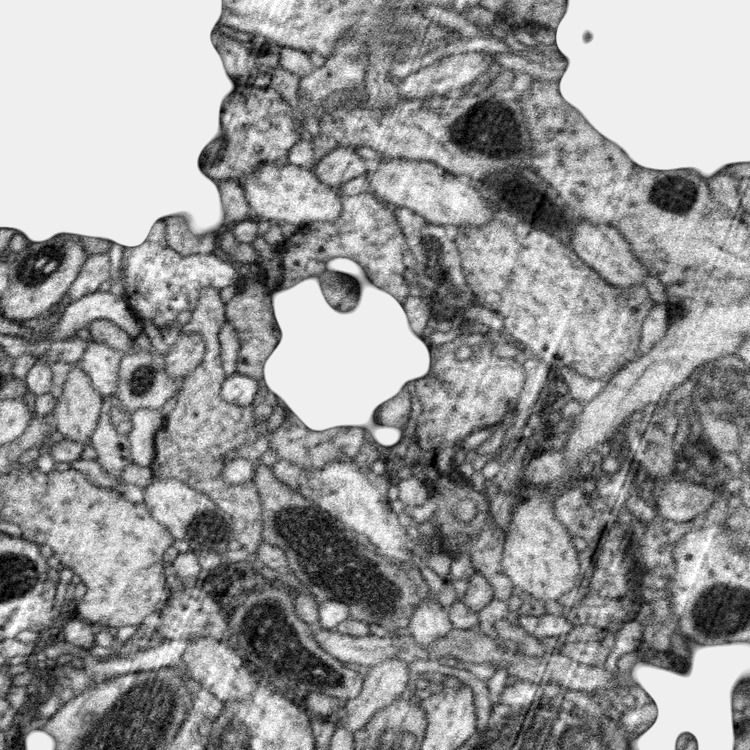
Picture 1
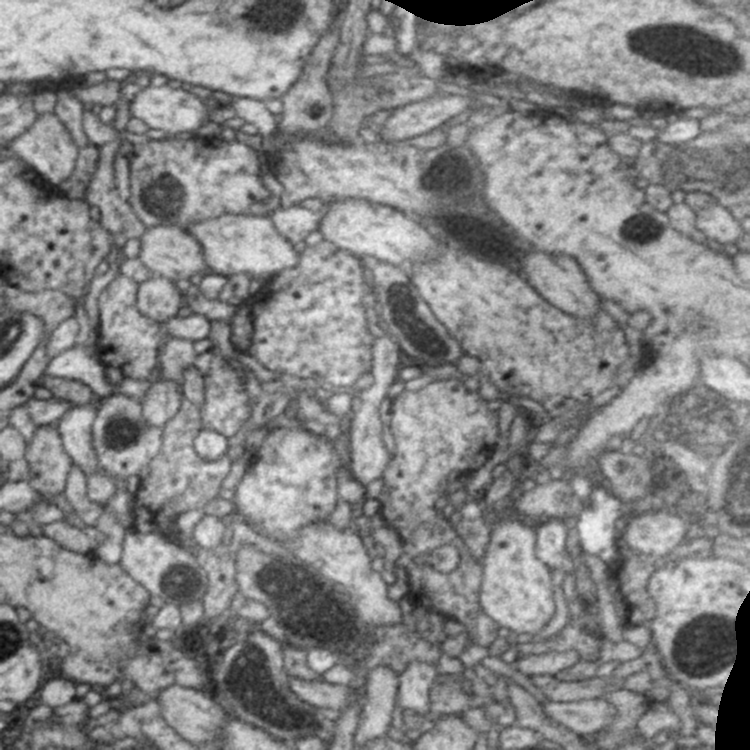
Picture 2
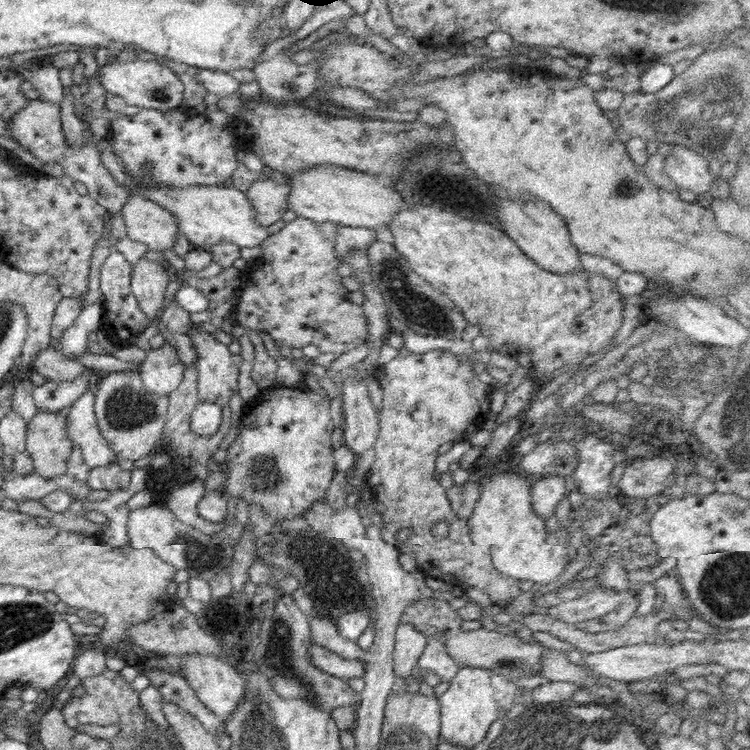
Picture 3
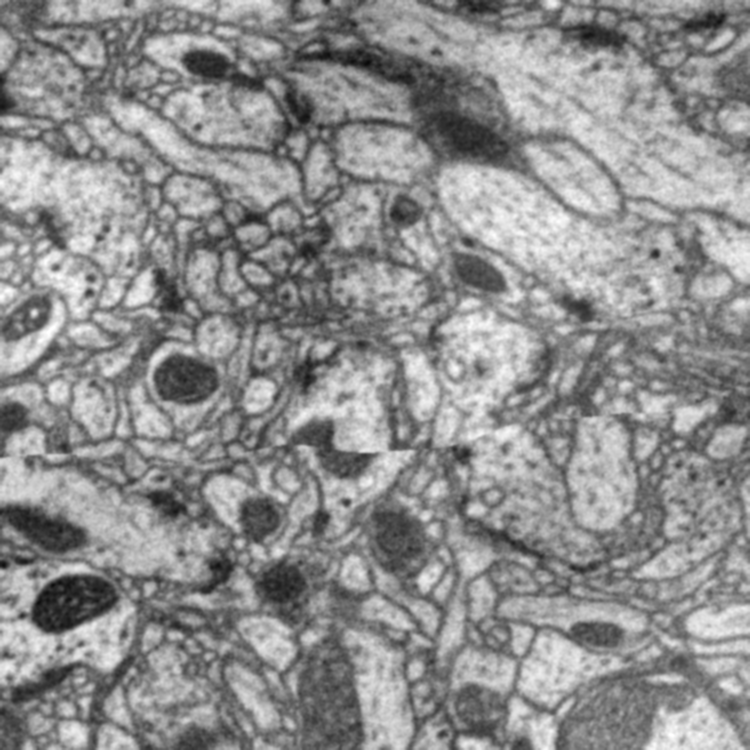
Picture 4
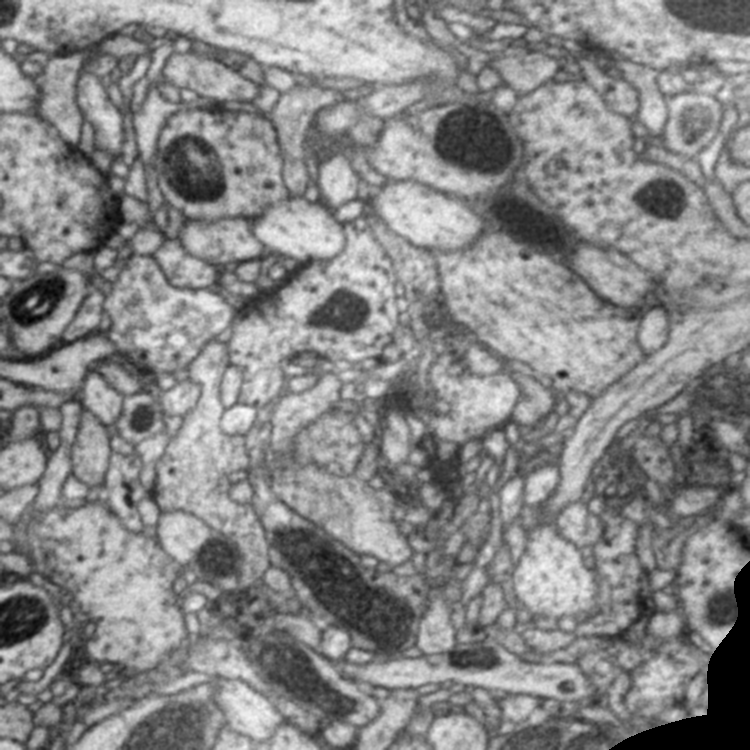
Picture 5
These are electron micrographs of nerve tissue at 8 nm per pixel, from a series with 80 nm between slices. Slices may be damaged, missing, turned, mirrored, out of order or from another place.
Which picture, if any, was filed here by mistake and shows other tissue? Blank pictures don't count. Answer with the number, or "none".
none

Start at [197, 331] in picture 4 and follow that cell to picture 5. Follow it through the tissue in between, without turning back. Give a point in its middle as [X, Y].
[180, 401]

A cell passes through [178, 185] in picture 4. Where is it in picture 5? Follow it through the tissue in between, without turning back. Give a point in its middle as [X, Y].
[228, 241]

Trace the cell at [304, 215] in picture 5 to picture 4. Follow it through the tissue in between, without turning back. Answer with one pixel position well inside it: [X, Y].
[259, 180]

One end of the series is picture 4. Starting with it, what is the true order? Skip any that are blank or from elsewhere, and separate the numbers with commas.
4, 3, 2, 1, 5

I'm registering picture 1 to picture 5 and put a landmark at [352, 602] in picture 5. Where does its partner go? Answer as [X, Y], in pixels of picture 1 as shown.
[346, 581]

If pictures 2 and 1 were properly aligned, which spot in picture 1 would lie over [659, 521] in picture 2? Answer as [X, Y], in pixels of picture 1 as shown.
[681, 484]

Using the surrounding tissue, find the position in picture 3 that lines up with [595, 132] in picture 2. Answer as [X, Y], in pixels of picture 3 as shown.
[571, 88]

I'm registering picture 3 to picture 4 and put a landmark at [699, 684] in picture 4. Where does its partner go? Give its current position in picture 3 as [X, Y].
[630, 719]

